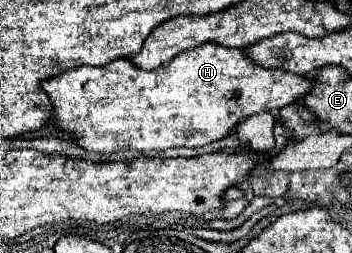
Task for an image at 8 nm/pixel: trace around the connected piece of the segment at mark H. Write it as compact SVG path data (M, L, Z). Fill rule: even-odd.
M213 42L187 50L149 72L139 70L129 58L119 58L105 66L79 66L43 82L43 90L47 90L55 108L55 124L71 132L77 144L91 152L117 152L127 148L147 152L177 146L199 148L225 138L247 116L289 106L307 96L313 88L313 78L293 74L283 68L263 68L247 56L247 50L227 48Z

